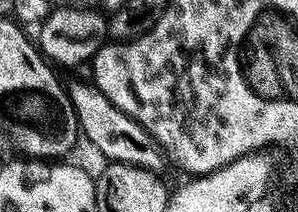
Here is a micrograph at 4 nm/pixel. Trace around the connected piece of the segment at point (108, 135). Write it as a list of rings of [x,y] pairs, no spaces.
[[[76,79],[71,83],[72,85],[66,86],[66,90],[71,96],[79,120],[79,132],[85,141],[88,141],[108,162],[131,164],[154,171],[162,170],[162,165],[165,165],[163,148],[151,138],[145,127],[141,127],[141,123],[125,115],[125,111],[113,107],[113,103],[109,103],[109,99],[105,99],[103,92],[93,83]]]

